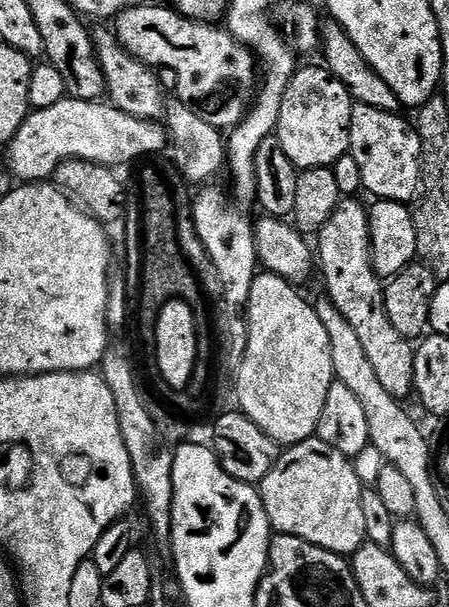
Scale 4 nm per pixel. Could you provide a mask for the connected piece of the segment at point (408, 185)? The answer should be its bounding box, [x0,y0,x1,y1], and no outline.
[350,103,422,202]

